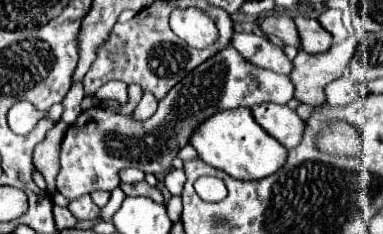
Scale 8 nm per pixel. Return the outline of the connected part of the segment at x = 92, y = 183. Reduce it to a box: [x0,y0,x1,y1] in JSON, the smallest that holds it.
[57,48,293,200]

